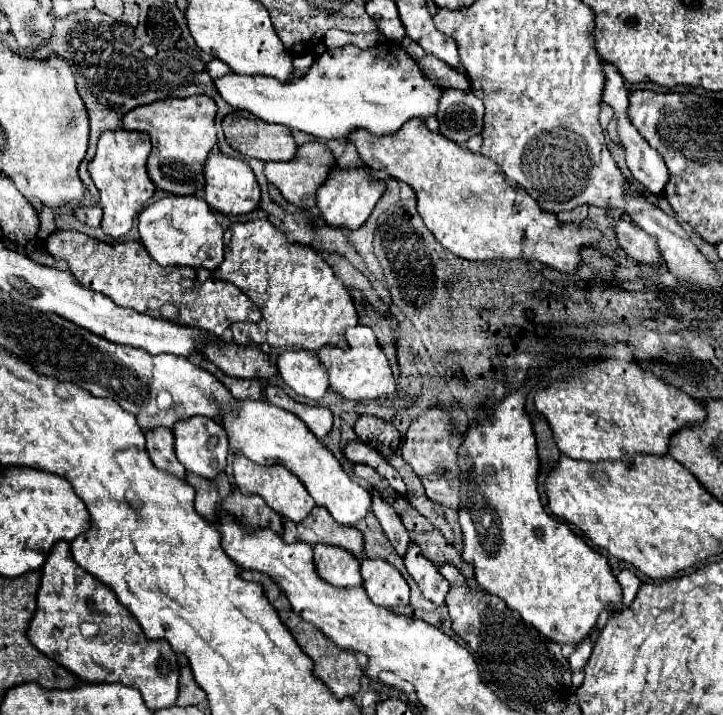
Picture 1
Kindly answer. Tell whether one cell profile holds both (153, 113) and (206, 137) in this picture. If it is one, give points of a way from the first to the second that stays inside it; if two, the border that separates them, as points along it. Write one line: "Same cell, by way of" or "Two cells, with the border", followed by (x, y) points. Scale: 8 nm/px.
Same cell, by way of (183, 121)

